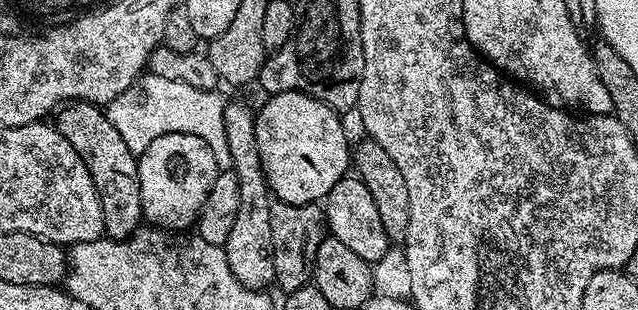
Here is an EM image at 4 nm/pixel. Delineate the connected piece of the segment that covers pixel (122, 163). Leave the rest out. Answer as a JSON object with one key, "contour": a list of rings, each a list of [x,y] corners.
{"contour":[[[70,102],[64,105],[56,113],[55,127],[63,138],[67,138],[67,142],[71,142],[71,146],[75,146],[75,154],[83,158],[91,174],[91,182],[95,182],[99,206],[103,210],[104,235],[111,240],[126,240],[143,224],[138,157],[127,150],[127,142],[123,142],[119,130],[111,126],[108,115],[96,104]]]}

